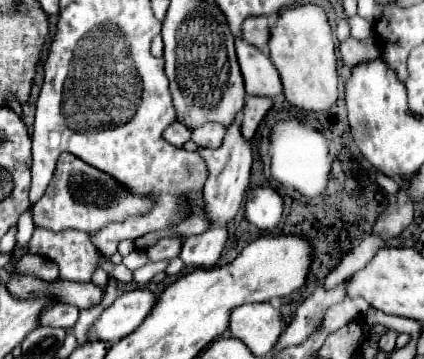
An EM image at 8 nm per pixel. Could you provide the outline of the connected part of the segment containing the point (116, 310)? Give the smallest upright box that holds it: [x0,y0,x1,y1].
[90,289,158,343]

